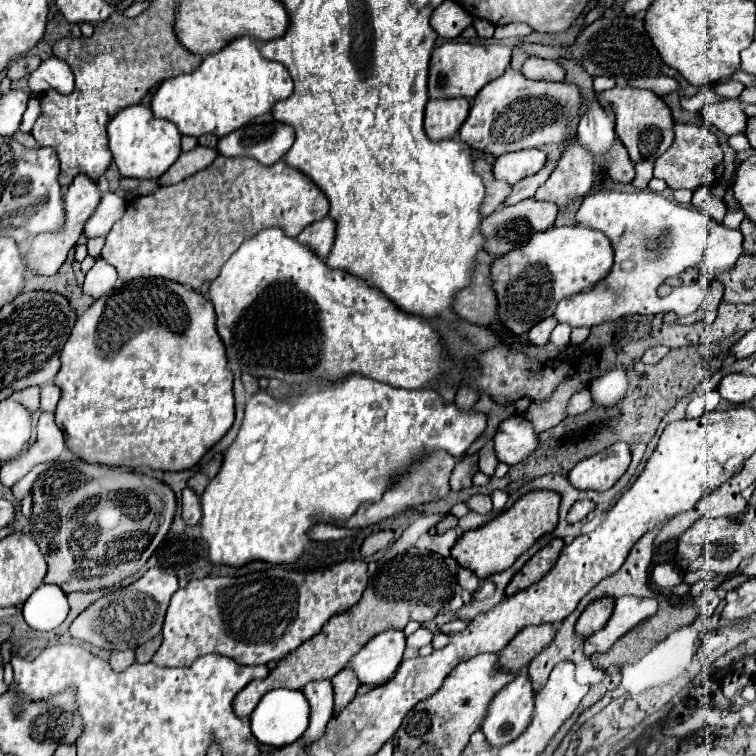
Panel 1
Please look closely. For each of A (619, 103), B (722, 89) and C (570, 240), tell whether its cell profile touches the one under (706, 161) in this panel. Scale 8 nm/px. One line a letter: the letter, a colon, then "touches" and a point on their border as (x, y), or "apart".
A: touches (670, 146)
B: apart
C: apart

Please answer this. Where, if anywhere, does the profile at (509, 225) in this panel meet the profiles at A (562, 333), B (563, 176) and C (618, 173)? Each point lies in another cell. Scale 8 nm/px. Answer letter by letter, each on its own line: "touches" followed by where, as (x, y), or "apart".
A: apart
B: touches (547, 200)
C: apart

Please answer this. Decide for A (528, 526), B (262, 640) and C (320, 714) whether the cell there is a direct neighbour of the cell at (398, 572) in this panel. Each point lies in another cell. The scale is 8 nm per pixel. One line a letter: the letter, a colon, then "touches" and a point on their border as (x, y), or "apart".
A: touches (456, 560)
B: touches (326, 622)
C: touches (315, 680)

